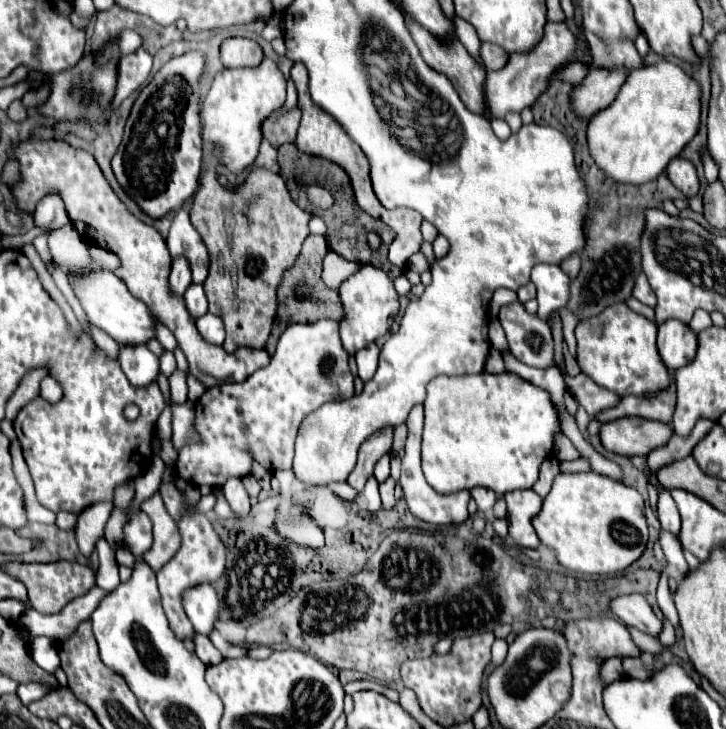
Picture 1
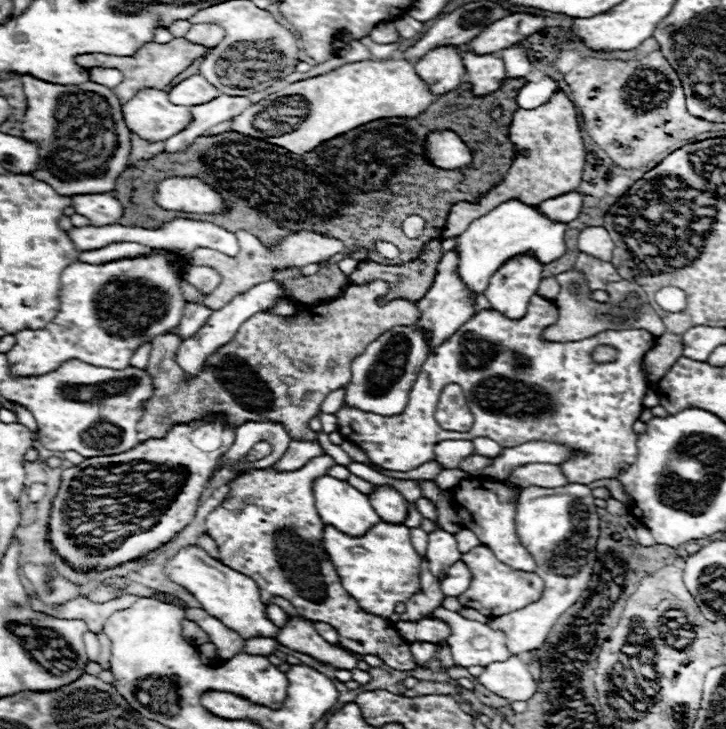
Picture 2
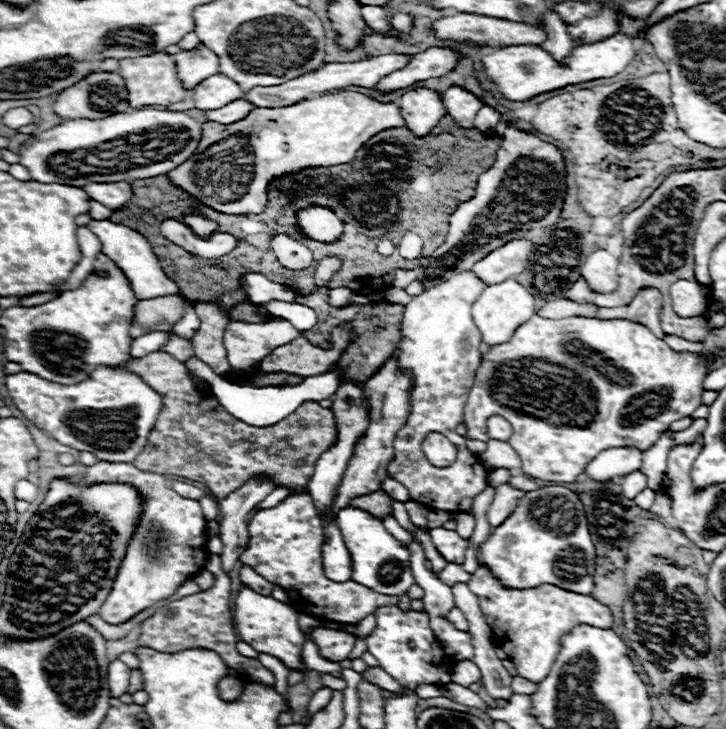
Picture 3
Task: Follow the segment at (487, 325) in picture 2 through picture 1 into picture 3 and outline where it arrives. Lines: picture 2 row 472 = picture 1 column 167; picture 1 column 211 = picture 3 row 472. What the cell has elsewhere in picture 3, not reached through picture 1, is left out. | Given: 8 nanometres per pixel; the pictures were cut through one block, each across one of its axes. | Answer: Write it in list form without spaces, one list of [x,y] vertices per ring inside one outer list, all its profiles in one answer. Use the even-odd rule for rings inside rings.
[[[534,314],[528,322],[524,322],[520,328],[516,328],[510,342],[492,346],[490,352],[484,356],[480,370],[482,370],[482,374],[478,374],[478,378],[476,378],[472,390],[470,390],[466,412],[464,412],[464,424],[466,424],[466,436],[464,438],[488,440],[486,420],[490,416],[496,416],[496,414],[506,418],[510,422],[510,426],[512,426],[512,436],[506,442],[520,456],[522,472],[526,476],[530,476],[530,478],[540,478],[540,480],[550,480],[550,482],[574,482],[584,472],[588,462],[594,460],[602,450],[608,450],[608,448],[638,448],[638,450],[646,452],[658,440],[658,436],[664,430],[668,430],[668,426],[674,420],[690,416],[700,406],[702,380],[706,378],[704,364],[694,354],[676,354],[676,352],[672,352],[664,340],[656,338],[646,326],[642,326],[638,322],[622,320],[622,318],[596,320],[596,318],[582,318],[582,316],[572,316],[572,318],[562,318],[562,320],[548,320],[548,318],[540,318],[538,314]]]

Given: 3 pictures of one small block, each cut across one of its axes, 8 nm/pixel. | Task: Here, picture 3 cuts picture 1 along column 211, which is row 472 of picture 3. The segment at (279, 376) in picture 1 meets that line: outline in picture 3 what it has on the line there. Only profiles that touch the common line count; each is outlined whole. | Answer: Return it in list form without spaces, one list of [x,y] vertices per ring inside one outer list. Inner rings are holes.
[[[464,270],[428,290],[414,296],[404,310],[402,340],[398,344],[398,358],[402,368],[414,372],[416,384],[412,390],[412,412],[396,434],[394,460],[388,466],[388,476],[402,482],[410,498],[426,498],[420,504],[428,504],[436,510],[468,512],[472,500],[488,486],[488,474],[478,466],[478,458],[466,448],[466,440],[456,434],[456,426],[462,424],[468,392],[474,384],[476,368],[480,366],[480,330],[472,320],[472,304],[486,284],[472,272]],[[428,432],[442,432],[458,450],[456,460],[448,468],[434,468],[424,452],[422,440]]]

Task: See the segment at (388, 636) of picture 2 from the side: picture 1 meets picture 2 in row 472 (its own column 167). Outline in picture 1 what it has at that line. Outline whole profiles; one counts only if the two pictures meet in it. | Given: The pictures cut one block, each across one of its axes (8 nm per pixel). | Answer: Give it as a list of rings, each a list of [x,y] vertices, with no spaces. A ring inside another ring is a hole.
[[[24,140],[8,148],[8,160],[18,160],[20,164],[20,180],[10,186],[16,208],[26,214],[34,214],[36,204],[44,196],[58,194],[64,200],[68,218],[74,230],[80,234],[80,238],[86,244],[104,248],[120,258],[120,266],[114,270],[114,274],[128,286],[128,290],[136,298],[144,300],[152,308],[152,312],[156,312],[160,320],[164,320],[164,324],[168,324],[168,328],[174,332],[180,344],[180,350],[188,358],[190,374],[202,384],[244,382],[250,374],[268,366],[270,356],[266,350],[240,348],[236,350],[236,354],[228,354],[224,352],[222,346],[212,346],[206,340],[202,340],[196,328],[196,320],[190,316],[184,298],[176,296],[170,290],[168,276],[170,276],[172,258],[170,258],[170,252],[162,234],[154,226],[148,226],[142,220],[138,220],[124,206],[124,202],[118,200],[118,196],[114,194],[108,180],[100,172],[100,166],[96,164],[92,154],[84,154],[84,152],[56,154],[58,150],[76,150],[76,148],[58,140]],[[50,156],[54,156],[54,160]],[[90,176],[96,176],[96,178],[90,178]]]

